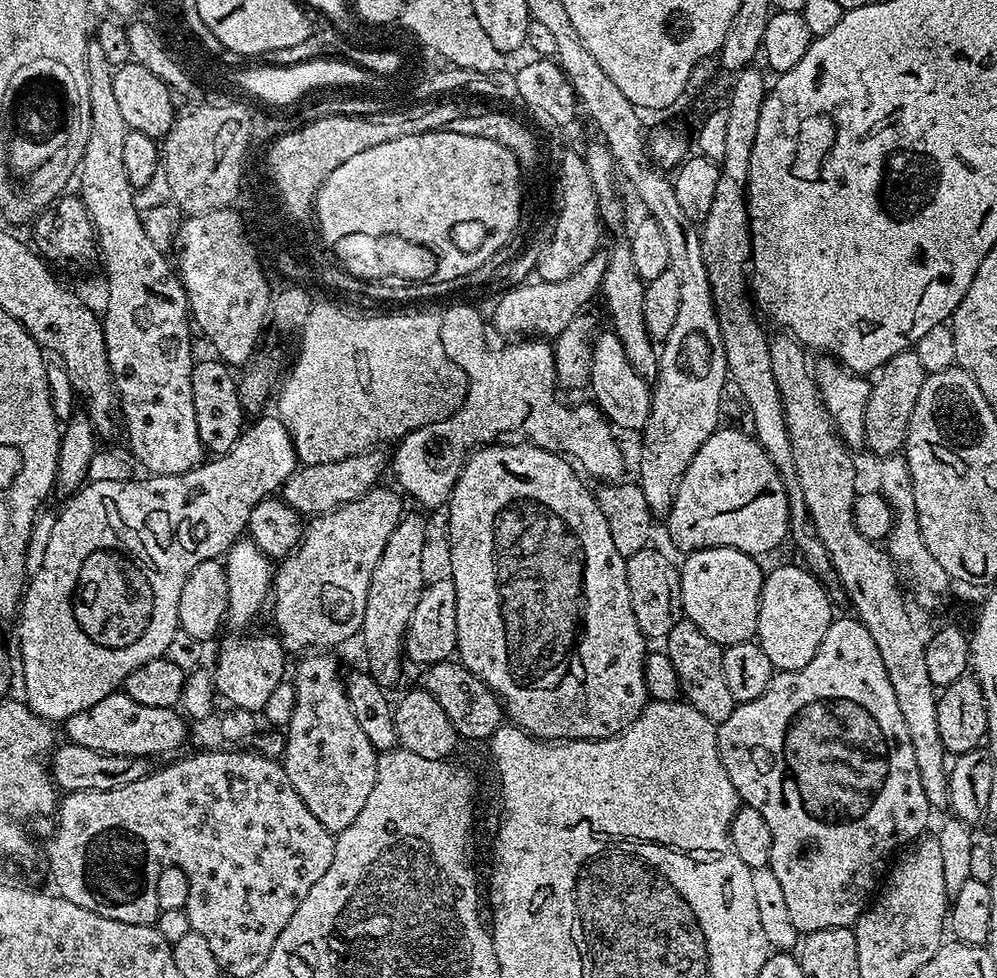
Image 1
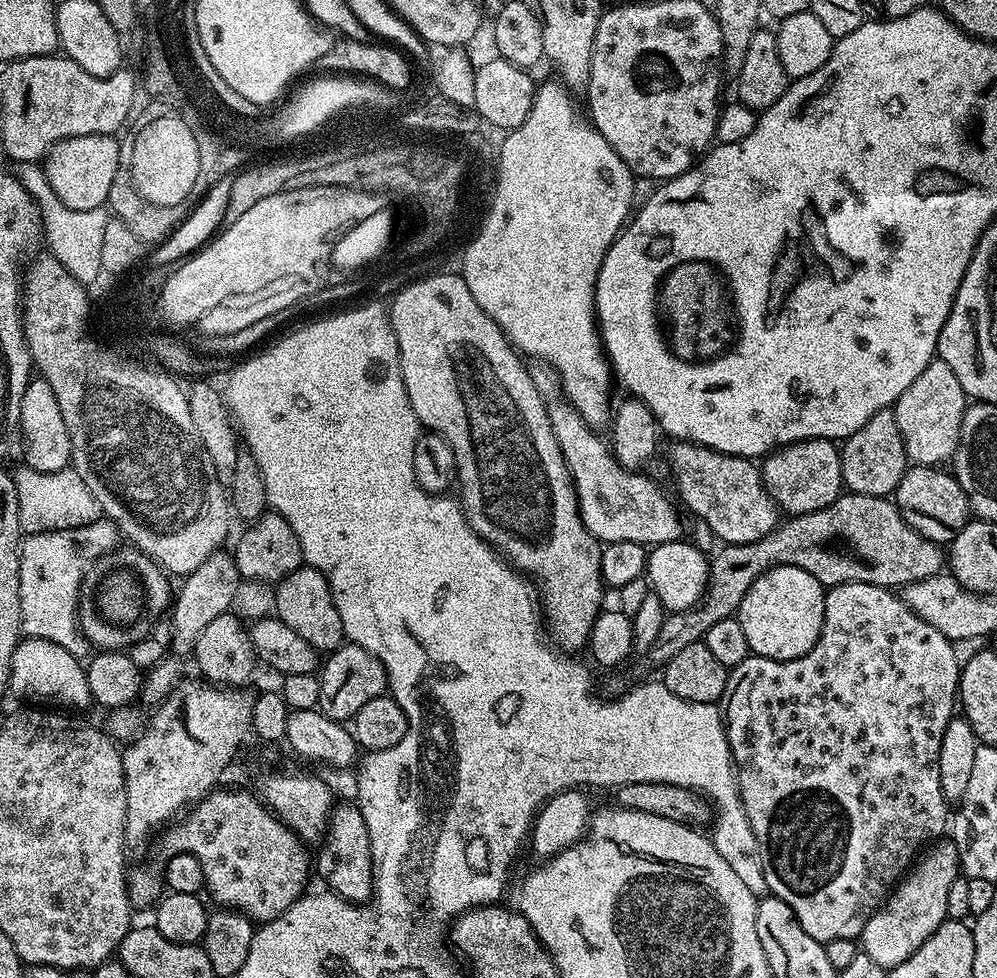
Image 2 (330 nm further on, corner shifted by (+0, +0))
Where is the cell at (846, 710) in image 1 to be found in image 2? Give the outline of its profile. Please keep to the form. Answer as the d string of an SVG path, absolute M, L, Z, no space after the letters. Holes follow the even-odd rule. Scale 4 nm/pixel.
M850 582L849 584L831 585L831 587L825 591L824 625L822 626L822 634L818 638L816 645L806 654L802 654L802 658L794 658L793 660L771 660L765 656L750 654L745 660L738 662L738 666L734 666L729 671L726 690L722 697L724 729L726 730L728 745L732 751L732 763L736 770L736 784L740 787L740 797L744 803L746 818L754 830L754 838L756 839L756 847L760 854L762 870L766 874L766 886L771 895L777 896L779 900L791 906L794 910L794 914L798 918L798 922L802 922L802 930L806 930L806 934L810 934L810 938L814 938L819 944L826 945L829 944L831 940L856 940L861 930L866 926L868 919L870 919L876 912L876 909L888 899L888 893L900 883L902 877L907 873L908 869L912 867L921 849L929 842L943 837L946 829L949 827L950 804L943 796L941 783L939 781L938 758L942 745L942 736L945 734L946 726L954 717L954 713L958 708L962 660L961 657L956 657L956 648L957 645L951 640L947 640L942 634L938 634L938 630L934 630L934 626L930 626L930 622L922 622L922 618L918 618L918 614L914 614L914 610L907 608L903 599L901 599L895 591L887 588L879 588L878 586L870 586L862 582Z

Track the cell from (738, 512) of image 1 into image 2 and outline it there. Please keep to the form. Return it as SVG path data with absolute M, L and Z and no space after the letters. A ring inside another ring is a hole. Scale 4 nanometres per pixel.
M800 440L797 444L787 444L785 448L769 452L762 460L762 475L764 489L772 496L772 501L781 513L788 516L801 516L822 510L842 495L844 479L840 469L840 450L831 440Z

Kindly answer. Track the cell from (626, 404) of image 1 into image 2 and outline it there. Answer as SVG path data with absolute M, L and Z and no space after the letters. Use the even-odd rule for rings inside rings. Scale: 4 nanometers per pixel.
M676 442L668 452L668 464L672 467L672 480L676 483L676 492L690 511L696 515L699 523L705 524L712 531L713 537L721 545L745 544L758 542L758 538L766 538L770 530L774 530L782 519L782 513L776 507L772 496L764 489L764 478L759 467L756 468L746 456L731 456L701 444Z

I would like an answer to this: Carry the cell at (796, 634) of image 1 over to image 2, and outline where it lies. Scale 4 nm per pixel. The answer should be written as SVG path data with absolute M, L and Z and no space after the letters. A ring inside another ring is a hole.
M778 566L766 571L746 590L746 598L742 598L738 619L742 631L746 633L749 653L765 656L771 660L793 660L802 658L818 642L824 625L824 593L825 585L814 578L814 574L806 574L806 570L798 570L798 566Z

